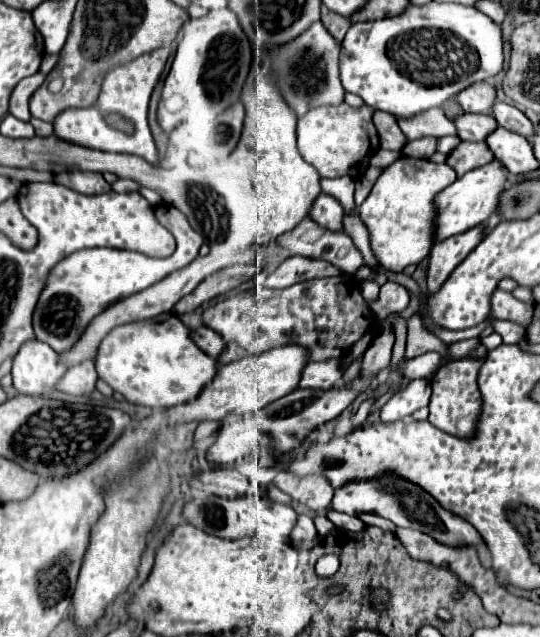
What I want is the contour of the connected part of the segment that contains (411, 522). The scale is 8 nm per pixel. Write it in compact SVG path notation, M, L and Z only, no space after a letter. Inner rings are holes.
M385 472L371 480L355 480L351 484L343 484L343 488L335 490L331 508L335 512L345 512L349 516L359 516L365 512L377 514L377 516L391 520L399 528L419 530L419 532L439 540L441 544L447 544L453 548L485 544L483 538L479 536L479 532L469 522L465 522L463 518L445 510L429 492L425 492L417 484L411 484L409 480L403 480L395 472Z

